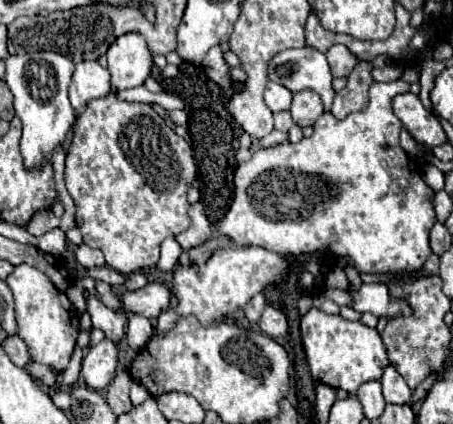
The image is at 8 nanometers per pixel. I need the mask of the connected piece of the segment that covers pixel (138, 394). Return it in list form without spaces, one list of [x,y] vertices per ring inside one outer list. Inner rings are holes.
[[[133,382],[133,386],[131,386],[131,404],[133,406],[139,406],[147,398],[149,398],[149,392],[145,392],[145,388],[141,388],[141,384]]]

